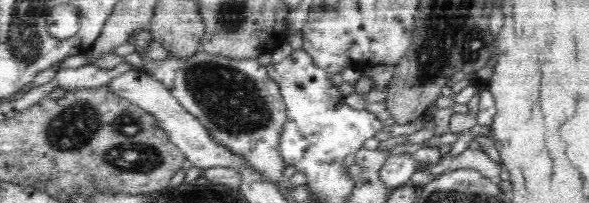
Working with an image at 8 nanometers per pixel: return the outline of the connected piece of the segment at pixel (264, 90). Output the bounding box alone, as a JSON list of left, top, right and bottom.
[144,52,286,181]

